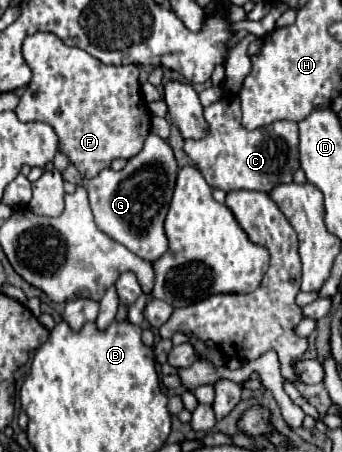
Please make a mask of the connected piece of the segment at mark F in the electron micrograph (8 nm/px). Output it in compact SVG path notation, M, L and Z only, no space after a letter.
M34 33L24 39L24 59L32 69L32 81L20 97L16 115L20 121L40 121L50 125L58 135L60 151L80 171L82 177L96 177L102 169L110 167L114 159L130 159L140 153L146 135L150 133L150 111L140 93L136 65L104 65L96 57L78 47L64 45L54 33Z

